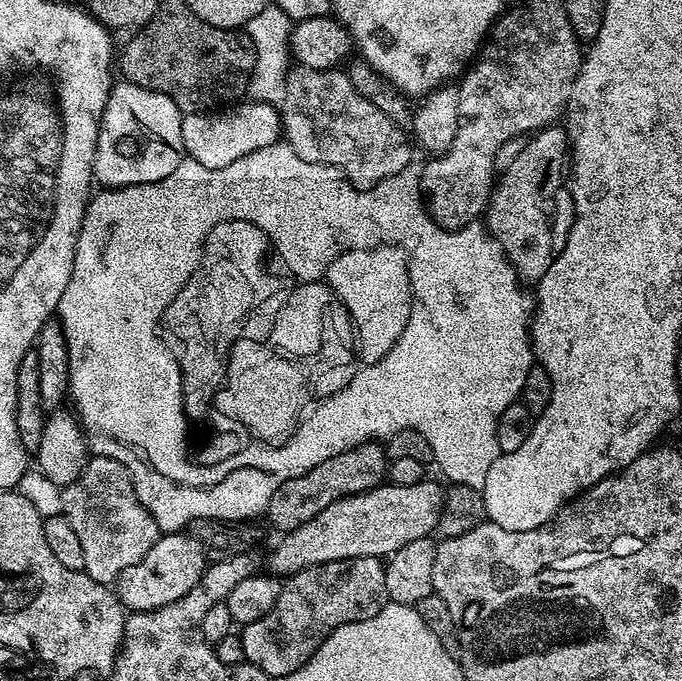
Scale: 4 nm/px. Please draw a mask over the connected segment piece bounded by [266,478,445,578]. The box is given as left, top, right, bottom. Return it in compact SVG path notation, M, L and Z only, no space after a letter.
M425 478L414 482L414 486L385 482L368 492L330 502L330 506L326 506L326 510L318 510L310 522L302 522L302 526L289 528L281 535L284 537L266 556L267 567L269 564L275 575L287 578L294 572L322 562L367 556L387 558L406 546L406 542L414 542L423 536L431 537L437 531L444 493L443 487L439 488L431 478Z

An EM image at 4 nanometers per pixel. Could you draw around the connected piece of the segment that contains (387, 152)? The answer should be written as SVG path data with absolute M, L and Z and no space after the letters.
M292 66L286 78L286 98L282 105L282 136L298 154L298 158L306 158L306 162L328 164L339 168L358 188L370 188L394 174L398 174L413 161L409 137L404 137L405 129L395 124L390 117L374 102L370 102L354 86L350 86L350 78L344 70L314 70Z

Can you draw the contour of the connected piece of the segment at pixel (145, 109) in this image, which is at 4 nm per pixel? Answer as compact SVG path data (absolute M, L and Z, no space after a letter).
M126 79L113 83L98 130L92 167L95 183L104 188L125 188L127 184L153 184L174 174L174 170L178 170L178 166L186 159L182 142L183 121L180 108L166 94L132 84Z

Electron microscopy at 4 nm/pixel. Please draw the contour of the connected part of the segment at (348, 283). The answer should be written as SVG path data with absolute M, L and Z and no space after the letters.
M396 244L352 248L328 264L324 280L350 316L357 359L365 367L381 361L401 337L412 309L412 285L404 248Z

